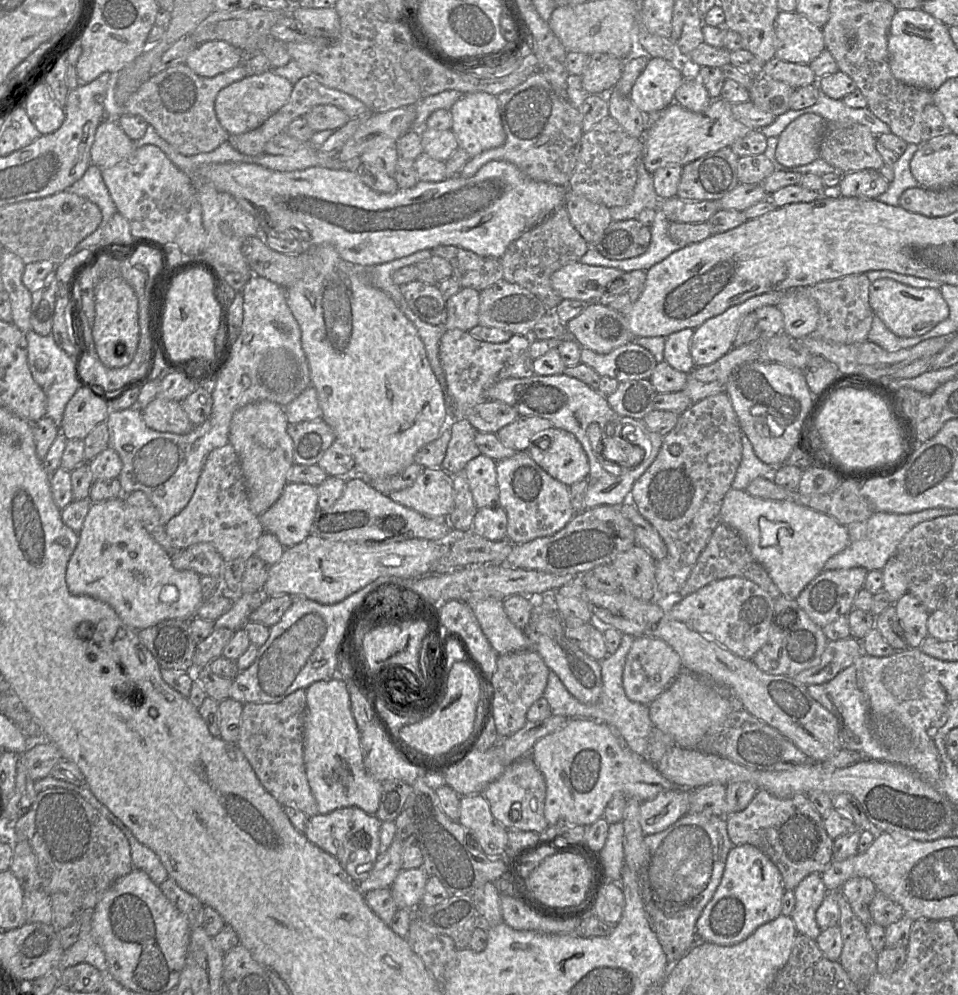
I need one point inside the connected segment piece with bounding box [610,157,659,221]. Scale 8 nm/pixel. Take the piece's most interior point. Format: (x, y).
(644, 195)

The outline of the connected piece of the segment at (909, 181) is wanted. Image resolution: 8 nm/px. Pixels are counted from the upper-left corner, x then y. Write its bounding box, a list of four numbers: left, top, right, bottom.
[877,144,919,206]

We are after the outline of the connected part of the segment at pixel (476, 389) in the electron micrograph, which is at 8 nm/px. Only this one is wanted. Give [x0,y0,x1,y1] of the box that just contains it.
[439,330,532,418]

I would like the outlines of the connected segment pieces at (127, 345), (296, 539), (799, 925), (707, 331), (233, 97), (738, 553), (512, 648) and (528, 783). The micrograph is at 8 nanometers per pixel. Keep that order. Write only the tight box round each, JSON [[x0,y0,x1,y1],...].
[[92,277,140,368],[259,482,317,548],[790,874,827,940],[690,291,784,367],[214,69,293,135],[679,522,782,599],[469,598,533,655],[481,755,549,834]]

